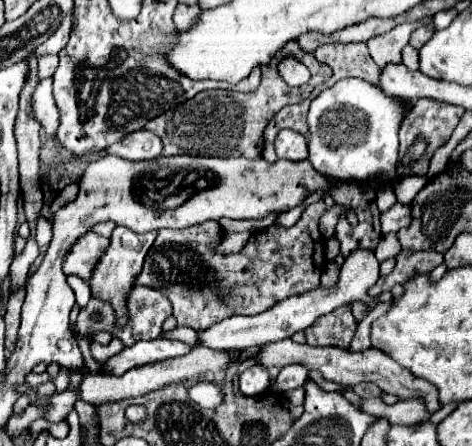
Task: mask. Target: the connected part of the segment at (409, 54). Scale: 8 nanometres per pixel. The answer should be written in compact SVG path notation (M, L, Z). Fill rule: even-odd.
M406 45L402 49L402 63L410 69L418 69L418 49L414 49L412 45Z

